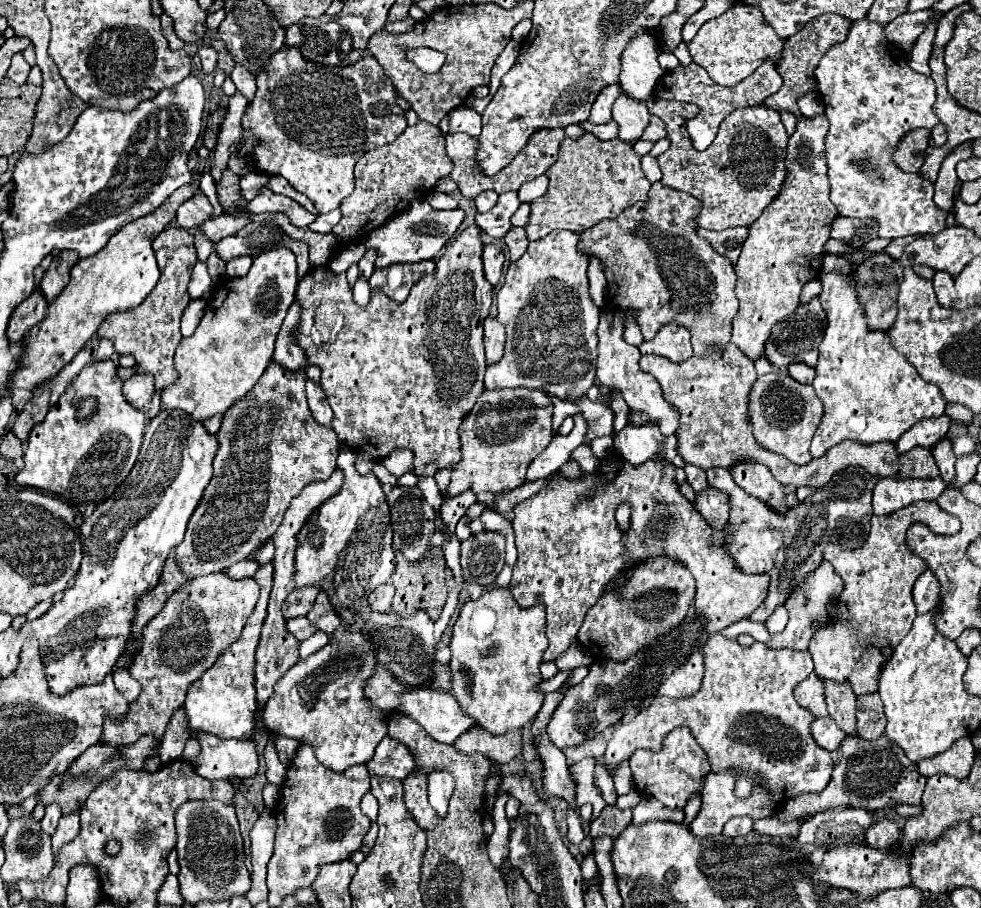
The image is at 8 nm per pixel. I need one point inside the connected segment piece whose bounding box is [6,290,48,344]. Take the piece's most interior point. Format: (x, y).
(32, 310)

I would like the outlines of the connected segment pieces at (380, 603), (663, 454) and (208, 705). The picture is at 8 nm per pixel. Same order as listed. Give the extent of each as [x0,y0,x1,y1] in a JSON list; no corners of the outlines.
[[368,584,394,612],[614,424,684,468],[184,562,274,740]]

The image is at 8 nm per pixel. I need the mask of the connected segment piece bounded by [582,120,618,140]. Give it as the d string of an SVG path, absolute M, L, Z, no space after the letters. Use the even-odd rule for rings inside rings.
M612 120L610 124L602 124L602 126L596 126L596 124L586 122L586 124L582 124L582 128L584 128L584 130L588 130L588 132L594 132L600 140L616 138L616 132L618 132L618 126L616 126L616 122L614 122L614 120Z

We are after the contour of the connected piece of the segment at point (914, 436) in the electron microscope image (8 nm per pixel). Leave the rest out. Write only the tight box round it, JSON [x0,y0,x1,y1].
[896,414,950,452]

